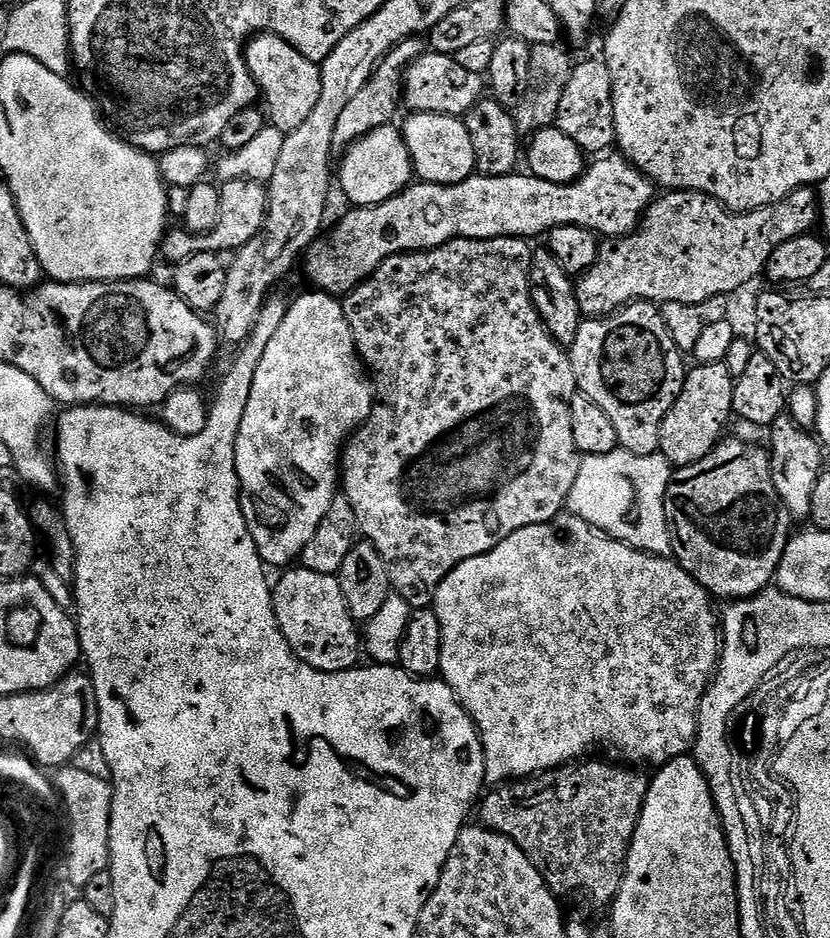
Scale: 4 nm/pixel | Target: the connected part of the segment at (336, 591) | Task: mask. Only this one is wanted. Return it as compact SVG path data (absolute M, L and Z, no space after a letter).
M299 566L289 567L284 574L280 581L272 584L272 605L274 618L290 650L299 660L306 662L306 666L314 666L314 670L345 672L347 668L357 667L356 655L361 655L362 652L362 636L358 631L358 621L352 617L346 606L346 598L342 598L339 579L336 576L314 574L314 570L306 570Z

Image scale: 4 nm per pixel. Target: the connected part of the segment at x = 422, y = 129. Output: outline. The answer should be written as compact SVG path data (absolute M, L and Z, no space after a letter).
M413 112L402 124L402 135L410 150L413 173L425 184L460 184L476 172L474 144L463 119L458 116Z

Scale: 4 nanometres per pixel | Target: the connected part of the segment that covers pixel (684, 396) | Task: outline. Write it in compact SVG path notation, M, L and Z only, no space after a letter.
M724 363L696 364L693 369L685 375L682 390L660 427L659 453L676 468L685 468L706 458L725 435L728 419L734 416L732 403L736 382Z

